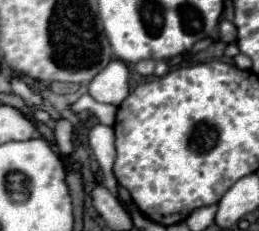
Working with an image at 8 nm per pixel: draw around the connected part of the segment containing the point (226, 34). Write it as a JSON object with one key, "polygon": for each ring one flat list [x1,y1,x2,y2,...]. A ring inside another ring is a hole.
{"polygon":[[222,20,219,24,220,40,225,43,231,43,236,40,237,29,233,22,228,20]]}

